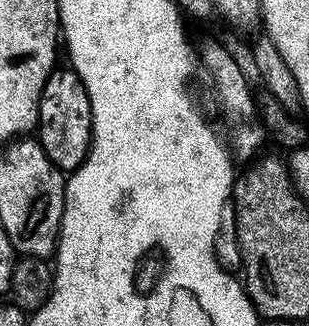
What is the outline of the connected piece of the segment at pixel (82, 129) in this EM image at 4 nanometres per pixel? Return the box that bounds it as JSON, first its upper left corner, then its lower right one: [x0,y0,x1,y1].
[35,68,93,171]

